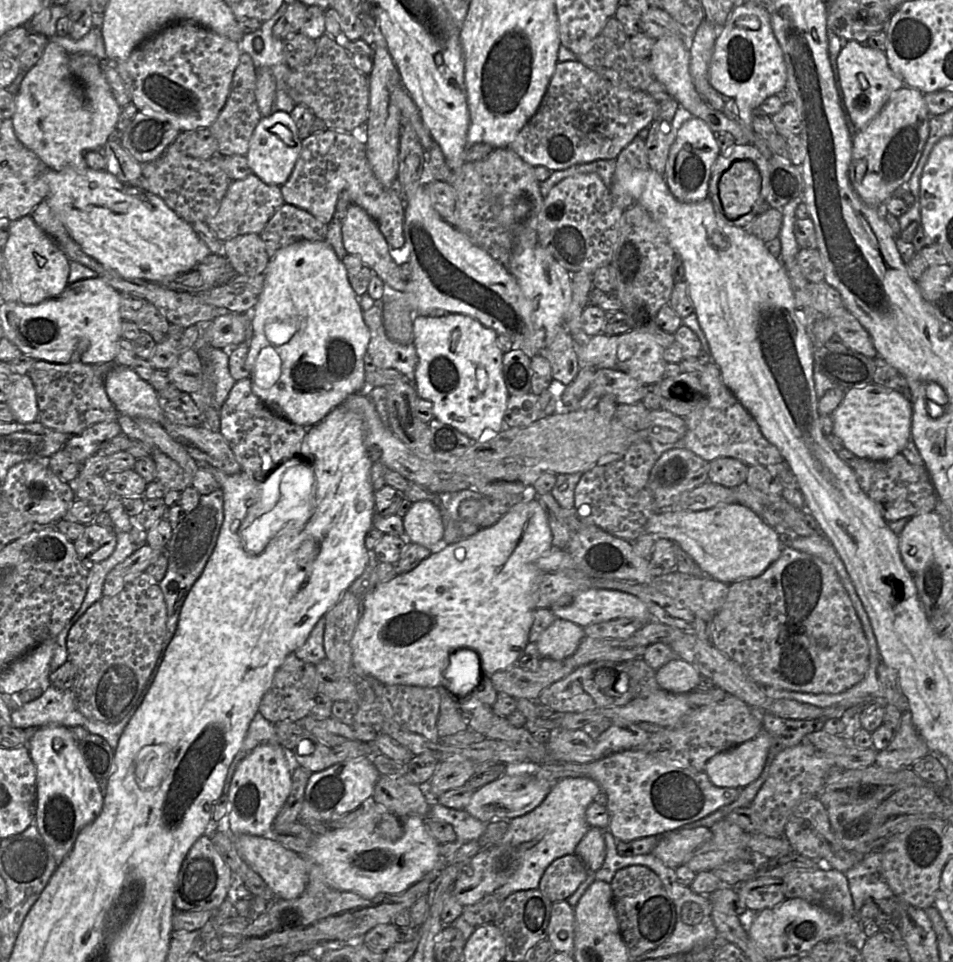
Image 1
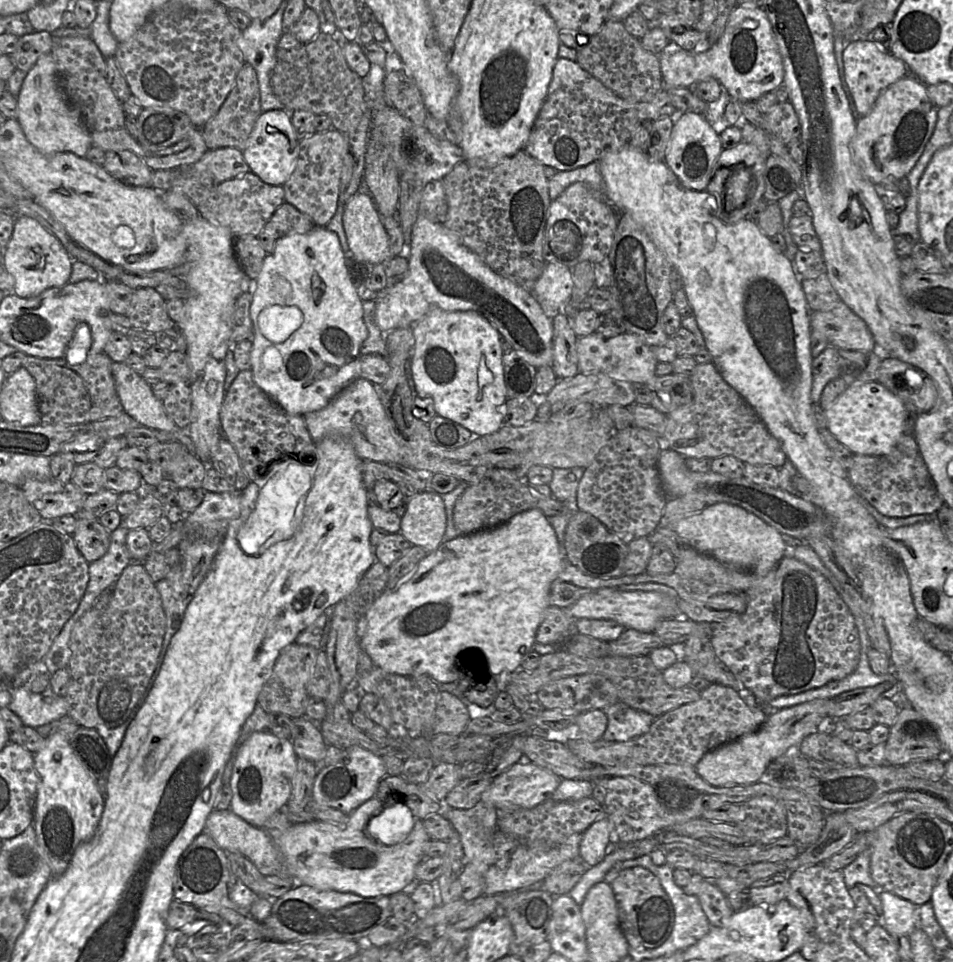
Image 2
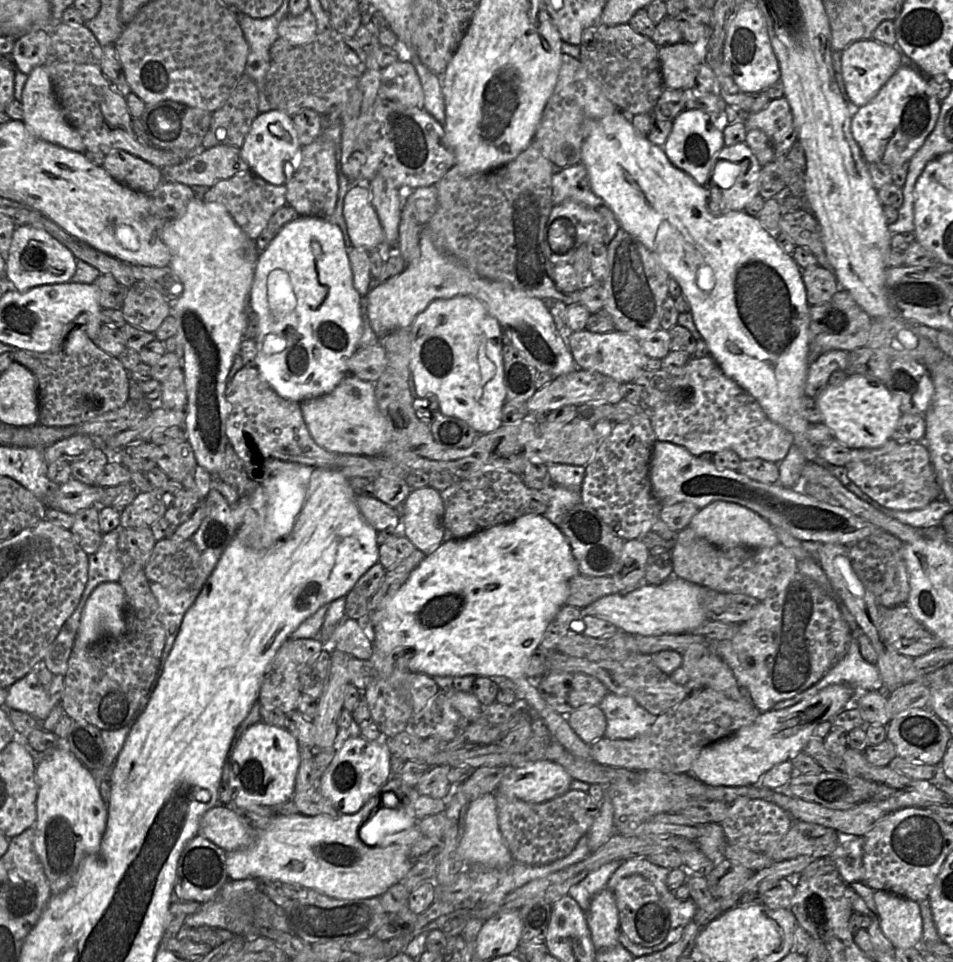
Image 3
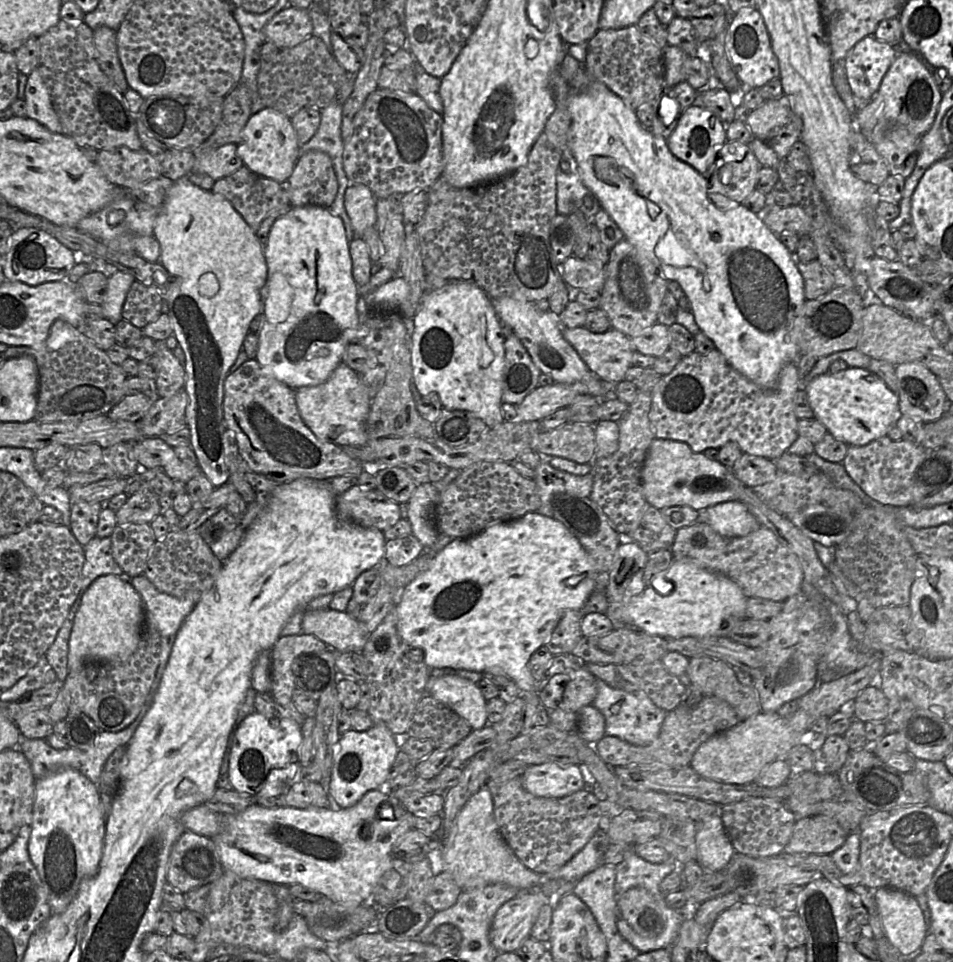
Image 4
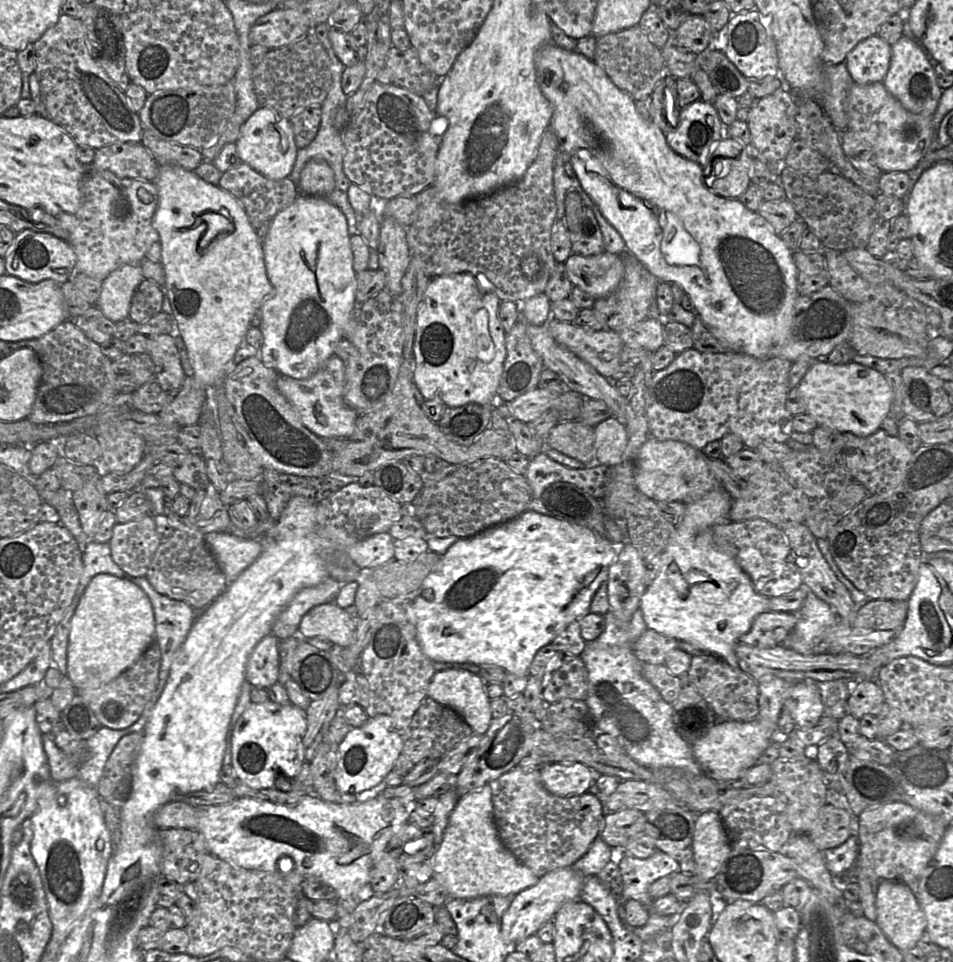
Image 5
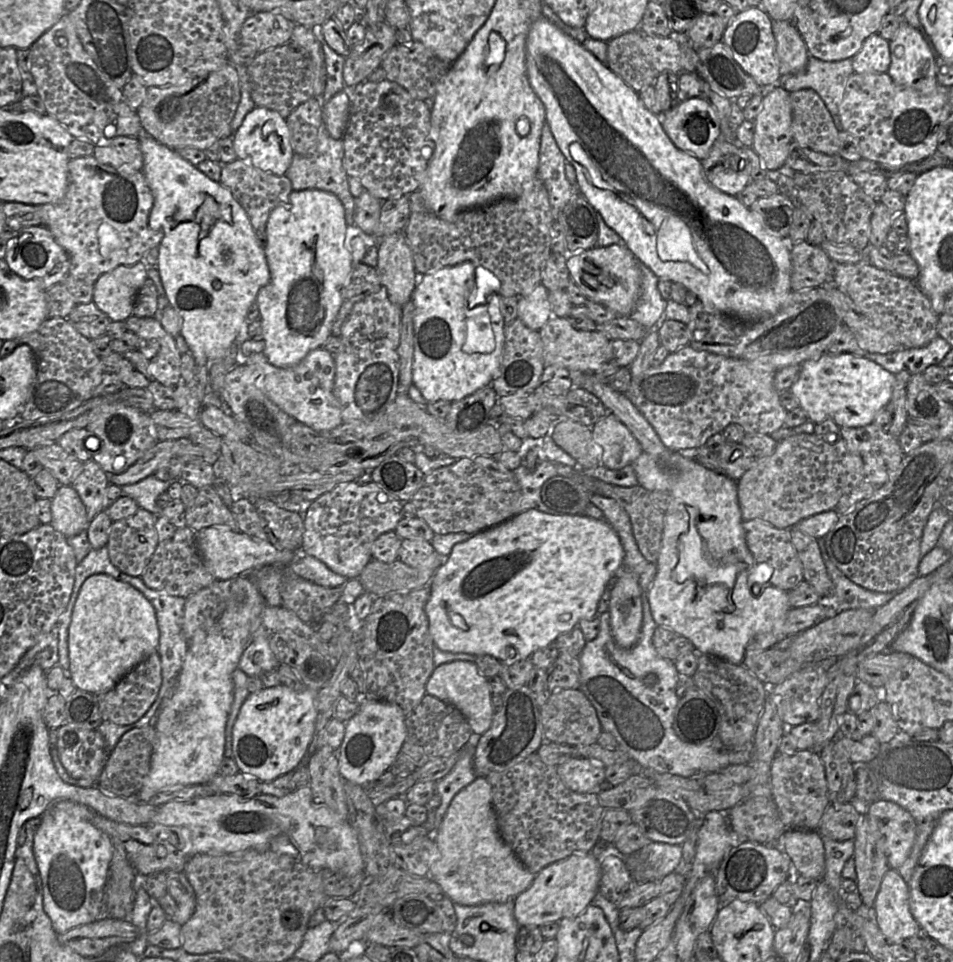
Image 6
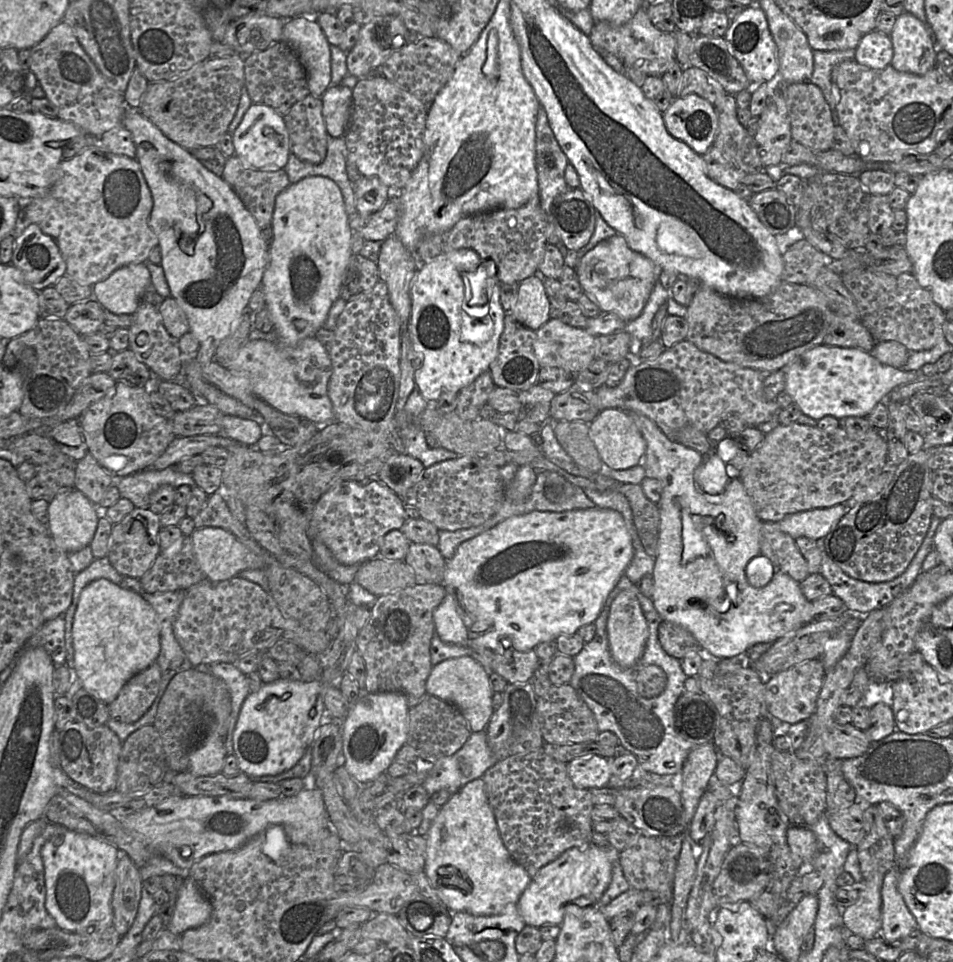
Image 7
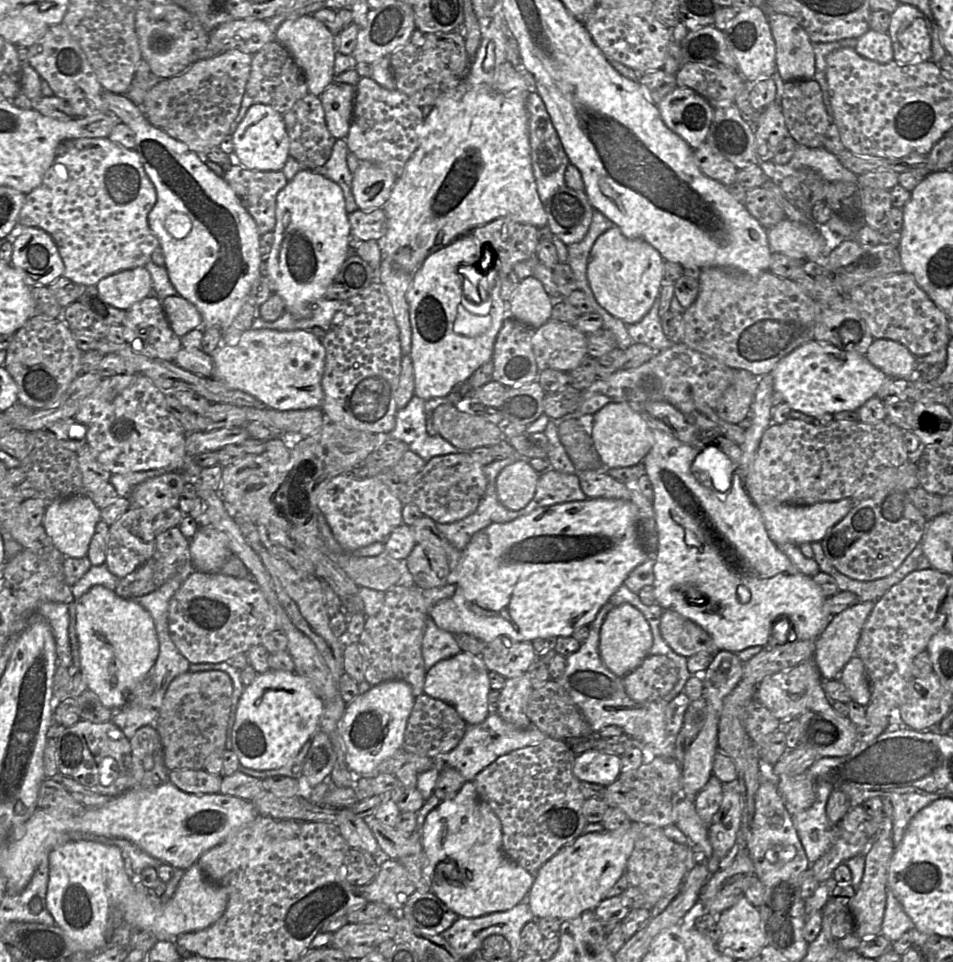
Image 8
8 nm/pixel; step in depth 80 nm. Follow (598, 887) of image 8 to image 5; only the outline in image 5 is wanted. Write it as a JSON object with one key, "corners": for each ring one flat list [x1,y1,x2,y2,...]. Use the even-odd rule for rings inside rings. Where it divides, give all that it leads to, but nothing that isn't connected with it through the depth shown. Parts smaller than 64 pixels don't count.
{"corners":[[572,867,556,869,540,877,536,885,521,891,513,897,511,905,501,919,502,937,516,944,536,934,541,926,553,921,556,912,563,903,580,900,579,895,584,879,585,877]]}

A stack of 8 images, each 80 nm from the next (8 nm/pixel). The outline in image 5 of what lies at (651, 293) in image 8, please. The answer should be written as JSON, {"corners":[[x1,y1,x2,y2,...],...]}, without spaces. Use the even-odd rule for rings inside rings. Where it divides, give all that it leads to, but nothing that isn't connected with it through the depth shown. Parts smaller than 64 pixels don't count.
{"corners":[[604,251,594,256,571,254,565,262,571,283,596,299,615,291,624,276,624,258]]}

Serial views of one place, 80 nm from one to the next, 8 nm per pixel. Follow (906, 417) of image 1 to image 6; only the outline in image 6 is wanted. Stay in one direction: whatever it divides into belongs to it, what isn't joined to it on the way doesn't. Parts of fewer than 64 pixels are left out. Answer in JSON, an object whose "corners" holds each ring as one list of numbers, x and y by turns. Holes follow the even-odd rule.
{"corners":[[823,353,817,358,803,362,800,374,791,386,791,392,798,398,800,407,807,413,809,420,818,424,825,420,834,421,839,427,862,427,873,423,877,413,891,400,896,375,866,357,851,353]]}

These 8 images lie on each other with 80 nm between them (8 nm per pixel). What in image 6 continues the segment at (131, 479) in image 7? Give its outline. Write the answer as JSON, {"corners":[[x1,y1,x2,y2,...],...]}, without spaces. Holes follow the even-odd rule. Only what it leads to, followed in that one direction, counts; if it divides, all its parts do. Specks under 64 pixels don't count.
{"corners":[[153,476,130,485,121,487,124,496,129,496,136,500,139,507,145,509,155,515,160,515,159,507,157,506,157,499,160,494,167,492,171,483,169,481,162,481]]}

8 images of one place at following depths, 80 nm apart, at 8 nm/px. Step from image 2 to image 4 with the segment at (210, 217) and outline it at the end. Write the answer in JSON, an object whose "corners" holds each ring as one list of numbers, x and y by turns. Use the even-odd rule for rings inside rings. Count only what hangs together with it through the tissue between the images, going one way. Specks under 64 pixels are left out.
{"corners":[[245,165,234,173,217,180,211,192,227,199,254,233,259,230,262,221,272,212,281,208,291,208,289,181,276,182,252,172]]}

